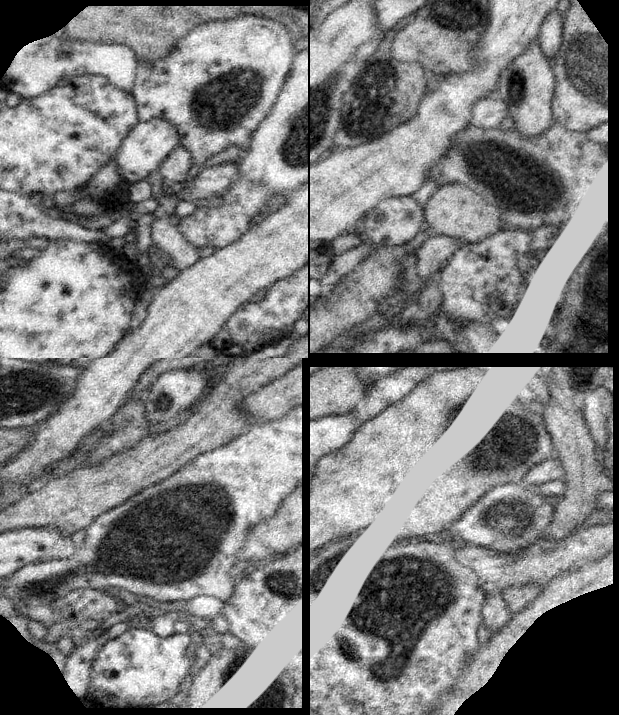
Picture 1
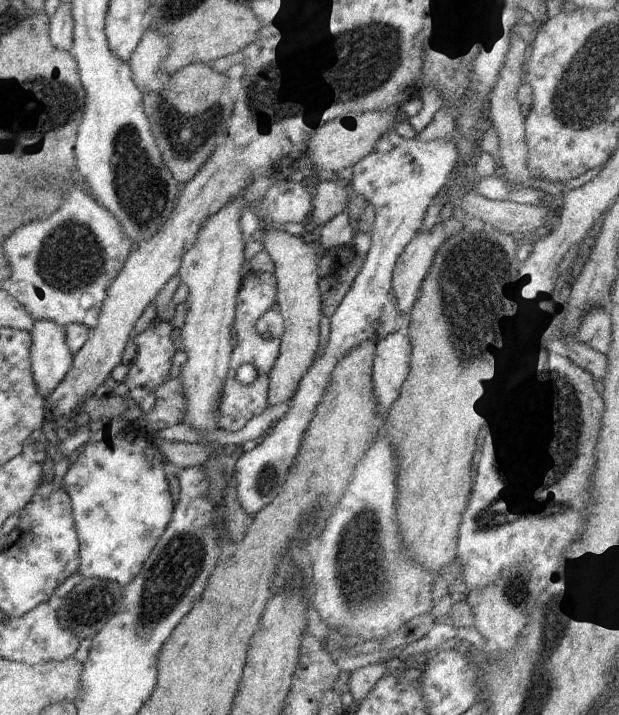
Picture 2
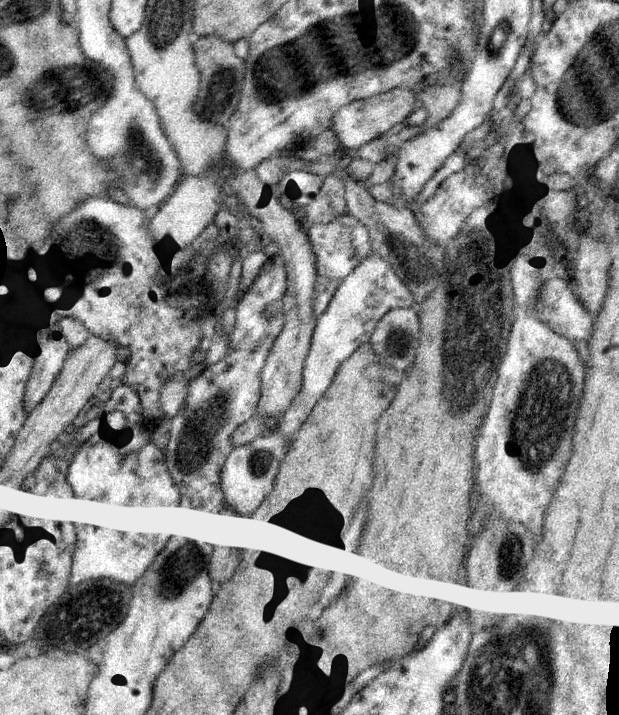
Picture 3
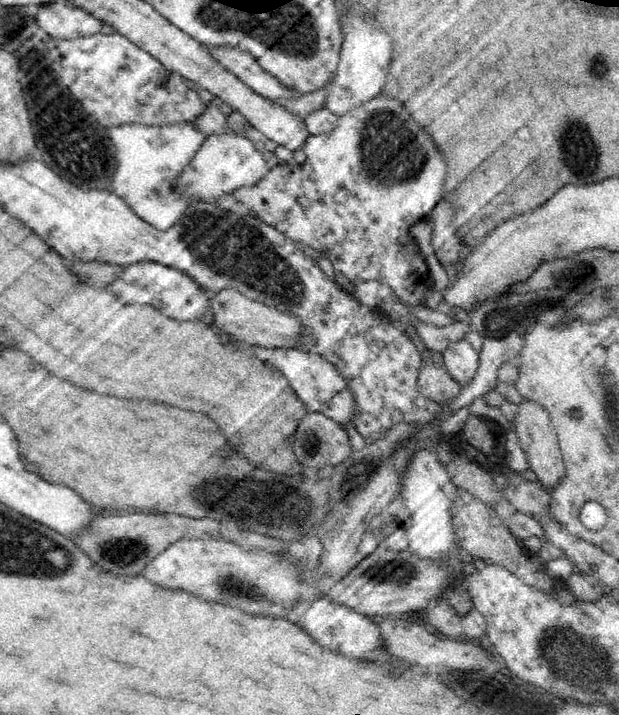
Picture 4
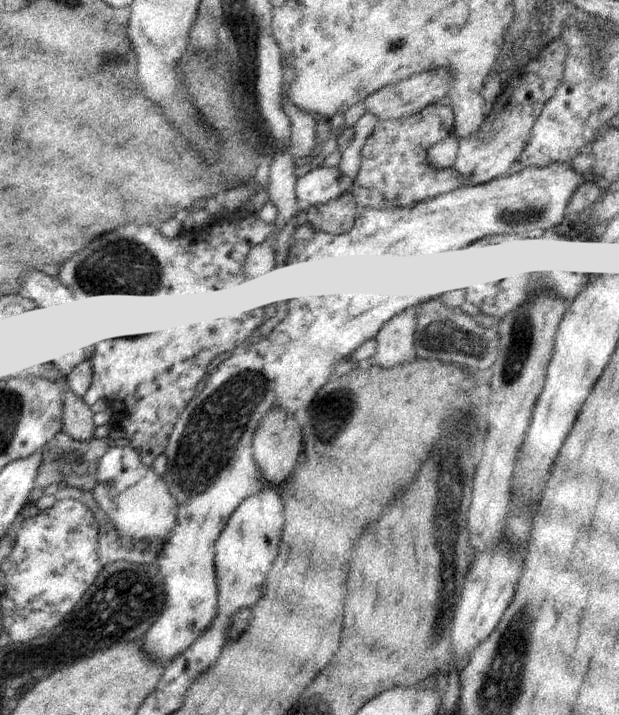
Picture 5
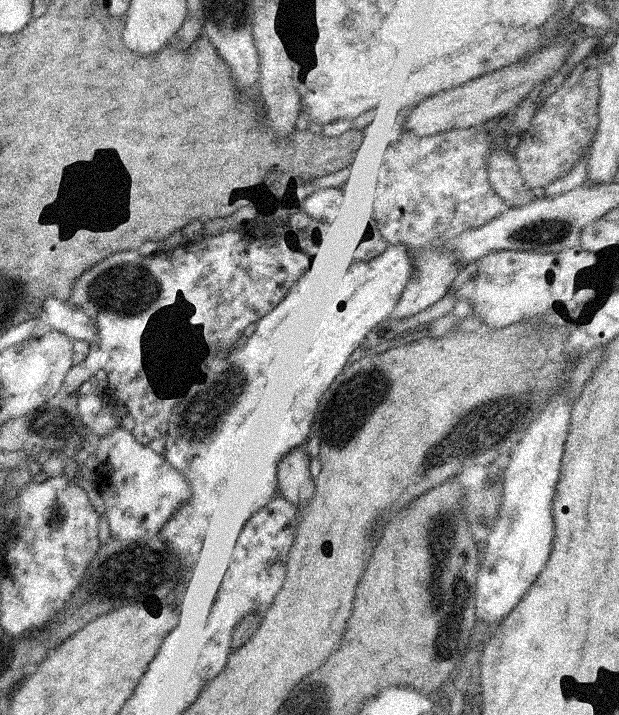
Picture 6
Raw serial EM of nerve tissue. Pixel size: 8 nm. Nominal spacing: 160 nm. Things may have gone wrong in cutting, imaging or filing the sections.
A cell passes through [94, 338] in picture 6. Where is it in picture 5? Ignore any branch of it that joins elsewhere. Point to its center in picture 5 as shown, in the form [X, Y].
[53, 299]

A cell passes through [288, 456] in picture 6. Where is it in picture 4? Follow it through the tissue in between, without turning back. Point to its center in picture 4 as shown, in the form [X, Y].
[241, 319]

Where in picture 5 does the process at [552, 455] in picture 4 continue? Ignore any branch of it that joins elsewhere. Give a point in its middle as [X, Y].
[398, 101]

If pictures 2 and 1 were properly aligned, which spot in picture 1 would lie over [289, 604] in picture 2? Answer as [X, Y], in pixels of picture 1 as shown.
[94, 491]

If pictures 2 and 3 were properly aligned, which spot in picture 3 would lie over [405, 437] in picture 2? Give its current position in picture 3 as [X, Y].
[407, 425]

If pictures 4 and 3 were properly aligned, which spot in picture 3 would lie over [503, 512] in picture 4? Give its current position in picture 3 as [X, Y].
[463, 145]

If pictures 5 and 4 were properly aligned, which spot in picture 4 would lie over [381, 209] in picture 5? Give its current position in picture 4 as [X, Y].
[435, 434]

